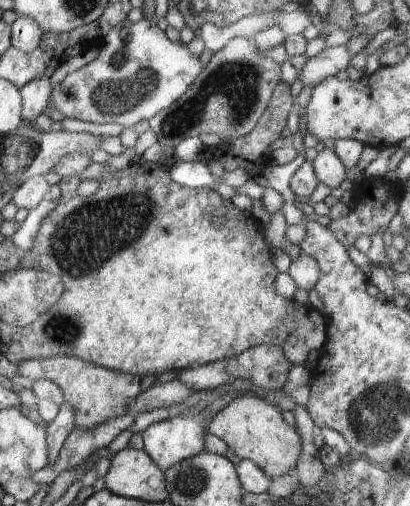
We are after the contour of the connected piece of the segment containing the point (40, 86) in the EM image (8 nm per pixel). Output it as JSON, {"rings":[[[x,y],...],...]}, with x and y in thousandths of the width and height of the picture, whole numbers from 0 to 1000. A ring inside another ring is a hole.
{"rings":[[[93,148],[73,164],[46,170],[46,178],[54,188],[54,239],[83,247],[88,231],[107,221],[122,196],[127,172],[120,152]]]}

